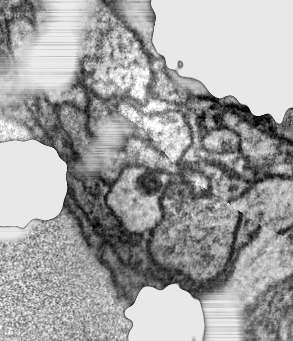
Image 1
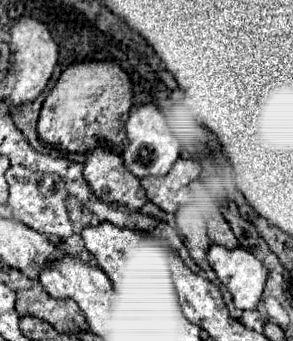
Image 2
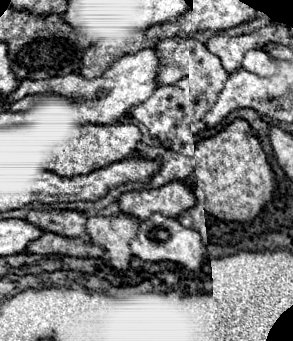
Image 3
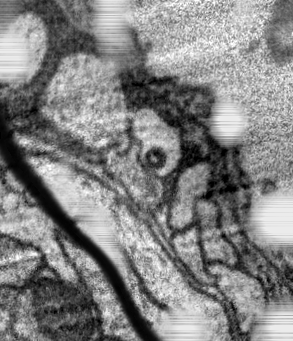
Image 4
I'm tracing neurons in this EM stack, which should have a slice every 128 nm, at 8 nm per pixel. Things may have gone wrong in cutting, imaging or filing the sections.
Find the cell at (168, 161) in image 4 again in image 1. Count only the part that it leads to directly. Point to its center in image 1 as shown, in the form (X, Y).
(134, 199)

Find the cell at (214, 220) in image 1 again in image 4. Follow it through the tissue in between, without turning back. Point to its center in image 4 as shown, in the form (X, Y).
(86, 97)

